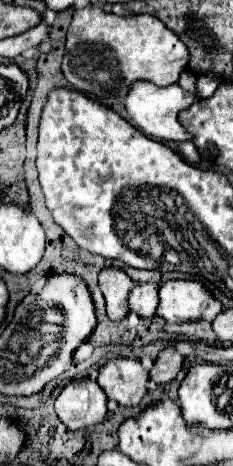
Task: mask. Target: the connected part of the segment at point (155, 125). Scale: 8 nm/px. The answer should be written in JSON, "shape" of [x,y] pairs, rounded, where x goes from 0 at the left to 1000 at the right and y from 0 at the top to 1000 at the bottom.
{"shape":[[[579,172],[579,180],[562,180],[545,210],[536,210],[536,236],[562,253],[562,266],[614,283],[622,292],[648,292],[665,300],[734,300],[734,305],[777,305],[777,300],[811,300],[820,292],[785,279],[785,270],[760,258],[760,245],[794,232],[811,232],[837,219],[837,202],[785,193],[768,180],[725,180],[717,189],[665,185],[648,176],[614,176],[614,172]]]}

